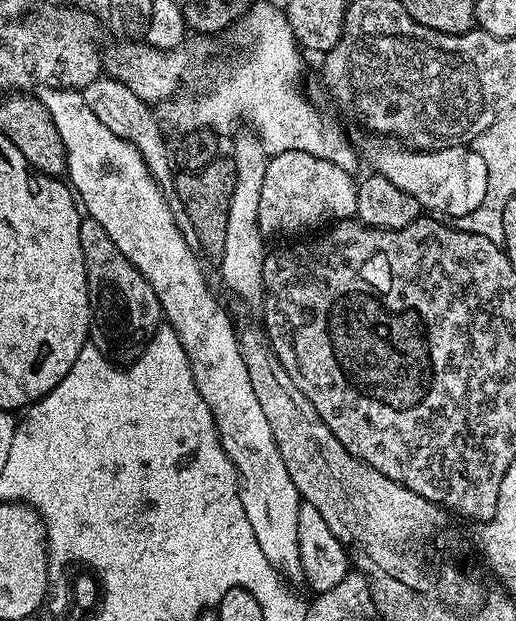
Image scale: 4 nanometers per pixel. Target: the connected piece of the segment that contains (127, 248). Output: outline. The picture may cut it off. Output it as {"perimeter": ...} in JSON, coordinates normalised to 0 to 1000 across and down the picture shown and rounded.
{"perimeter":[[[83,138],[70,156],[81,164],[85,176],[101,182],[101,195],[109,195],[116,227],[124,227],[128,242],[132,295],[147,309],[165,345],[194,356],[194,362],[209,369],[209,382],[225,388],[225,401],[233,401],[233,407],[240,407],[240,414],[248,414],[256,427],[271,433],[310,485],[320,519],[337,528],[357,556],[380,626],[388,639],[395,639],[411,665],[434,729],[442,729],[450,749],[461,757],[465,807],[473,813],[473,826],[481,826],[481,839],[488,845],[488,858],[496,858],[504,886],[548,932],[583,934],[578,847],[581,813],[589,805],[578,795],[574,781],[566,781],[566,768],[558,768],[558,754],[550,750],[550,736],[543,736],[543,723],[535,723],[535,704],[527,704],[527,691],[512,671],[512,657],[504,654],[504,644],[488,626],[488,614],[481,614],[481,594],[473,588],[469,560],[461,556],[457,527],[446,522],[436,498],[407,470],[399,443],[391,438],[393,419],[380,409],[370,386],[355,382],[345,357],[337,354],[339,335],[322,329],[322,320],[314,316],[320,314],[316,303],[295,285],[287,266],[279,266],[267,242],[248,227],[225,221],[225,214],[217,214],[217,208],[209,208],[209,201],[202,201],[202,195],[194,195],[194,188],[178,182],[178,176],[171,176],[157,145]]]}

